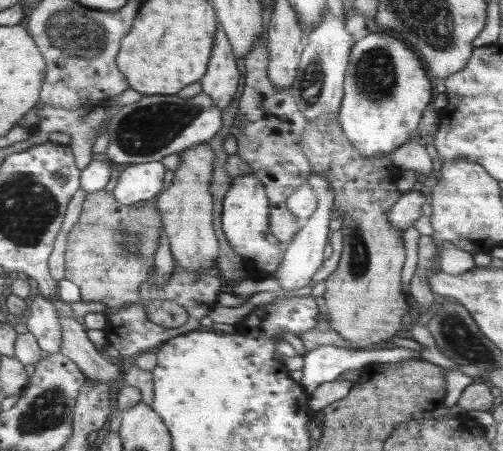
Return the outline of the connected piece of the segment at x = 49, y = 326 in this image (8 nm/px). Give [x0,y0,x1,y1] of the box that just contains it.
[24,293,62,354]

